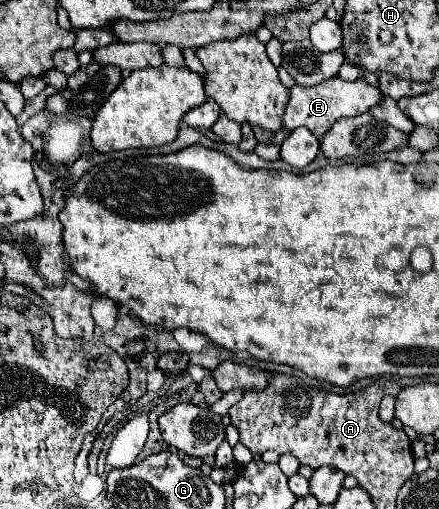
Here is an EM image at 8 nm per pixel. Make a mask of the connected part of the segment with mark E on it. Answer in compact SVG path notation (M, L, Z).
M331 77L315 87L301 87L293 85L289 89L289 103L283 113L283 125L287 131L293 131L297 127L307 127L313 131L317 139L321 139L331 125L341 117L355 117L365 113L369 107L377 105L383 99L381 91L377 87L371 87L365 79L357 81L343 81L339 77Z

